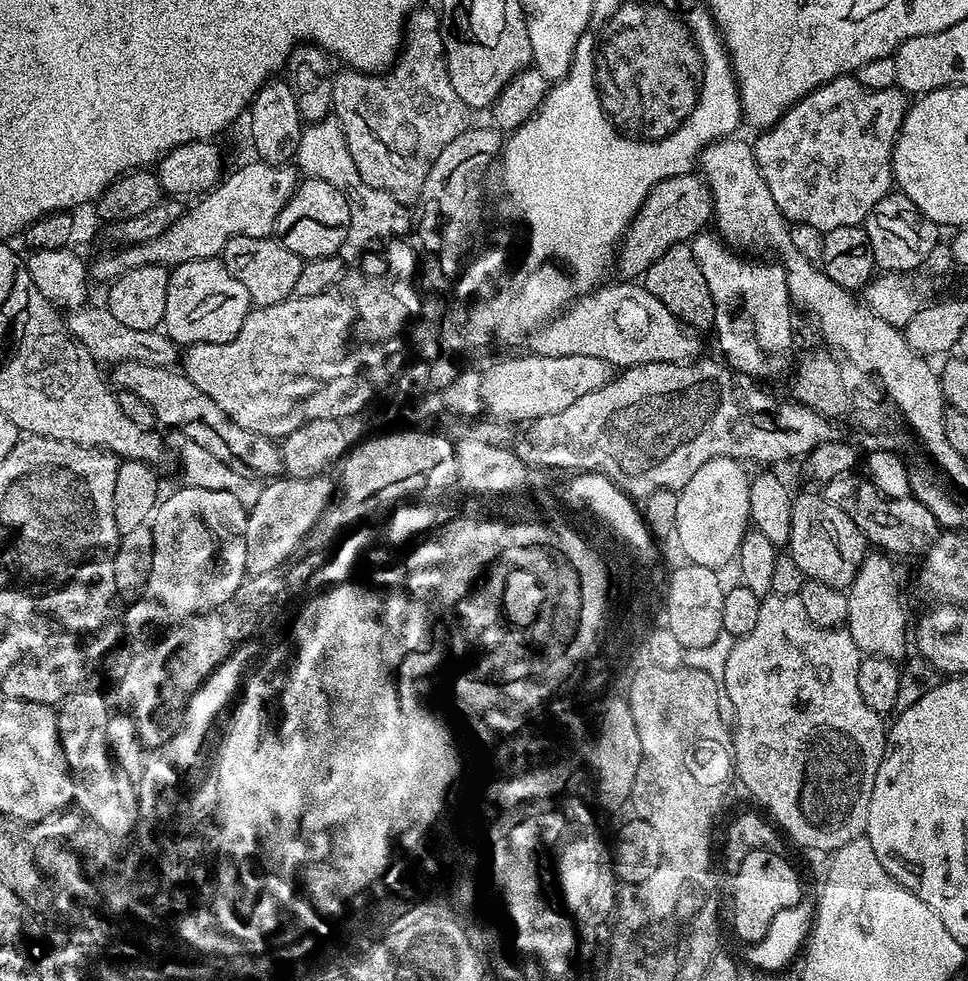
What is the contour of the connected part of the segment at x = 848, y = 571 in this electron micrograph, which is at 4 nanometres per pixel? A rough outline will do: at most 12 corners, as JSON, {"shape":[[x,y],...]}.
{"shape":[[819,491],[792,501],[787,551],[805,578],[846,590],[870,551]]}

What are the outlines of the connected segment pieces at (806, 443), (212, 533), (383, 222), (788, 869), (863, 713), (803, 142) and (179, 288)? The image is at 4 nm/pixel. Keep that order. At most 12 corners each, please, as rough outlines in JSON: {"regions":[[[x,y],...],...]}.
{"regions":[[[719,359],[623,369],[531,421],[548,468],[627,496],[710,458],[807,457],[836,424]],[[177,487],[129,637],[223,609],[248,575],[248,509]],[[335,118],[305,127],[294,164],[350,206],[349,245],[388,238],[390,194],[362,182]],[[754,850],[732,880],[732,928],[745,945],[802,897],[783,855]],[[761,599],[722,691],[789,841],[867,833],[886,720],[847,627]],[[839,76],[754,140],[784,219],[863,225],[909,97]],[[219,259],[168,273],[163,331],[230,342],[253,307]]]}

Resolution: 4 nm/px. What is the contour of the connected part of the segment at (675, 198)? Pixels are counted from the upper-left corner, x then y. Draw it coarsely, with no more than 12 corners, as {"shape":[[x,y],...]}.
{"shape":[[703,175],[646,194],[618,245],[615,271],[643,277],[670,246],[709,227]]}

